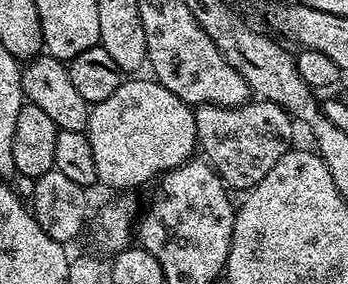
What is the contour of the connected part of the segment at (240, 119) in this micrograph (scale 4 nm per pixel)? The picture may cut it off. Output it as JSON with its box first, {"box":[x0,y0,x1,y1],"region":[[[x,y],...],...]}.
{"box":[194,98,296,189],"region":[[[251,98],[237,108],[201,104],[194,109],[194,113],[198,151],[222,178],[228,189],[255,188],[257,182],[261,182],[261,178],[265,178],[265,174],[269,174],[269,170],[277,166],[281,157],[292,151],[291,139],[295,136],[296,125],[293,123],[293,117],[279,104]]]}

